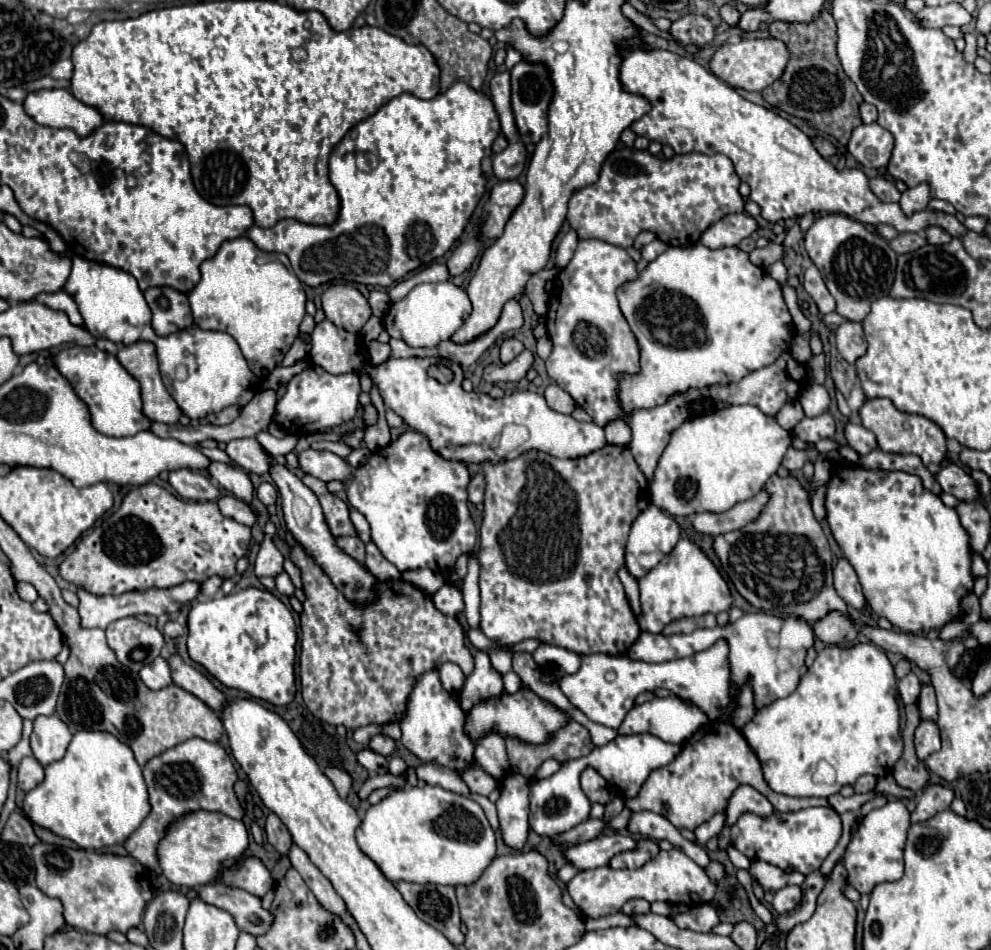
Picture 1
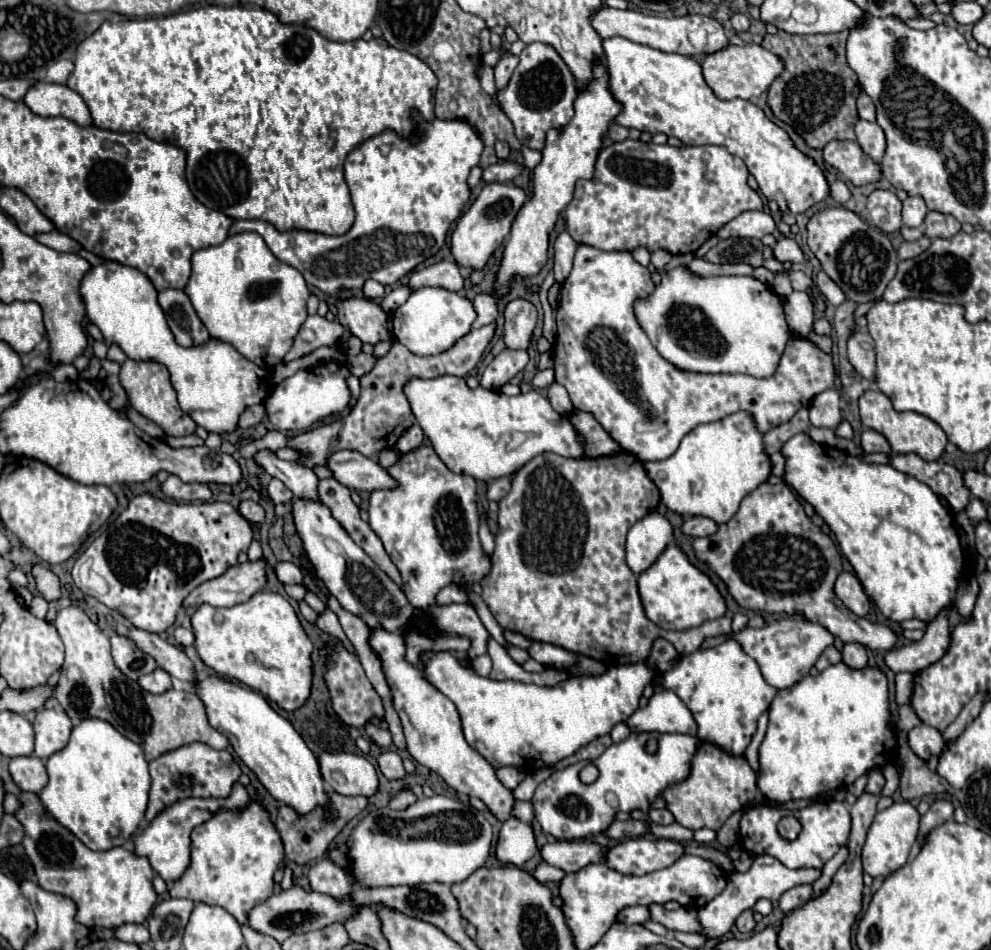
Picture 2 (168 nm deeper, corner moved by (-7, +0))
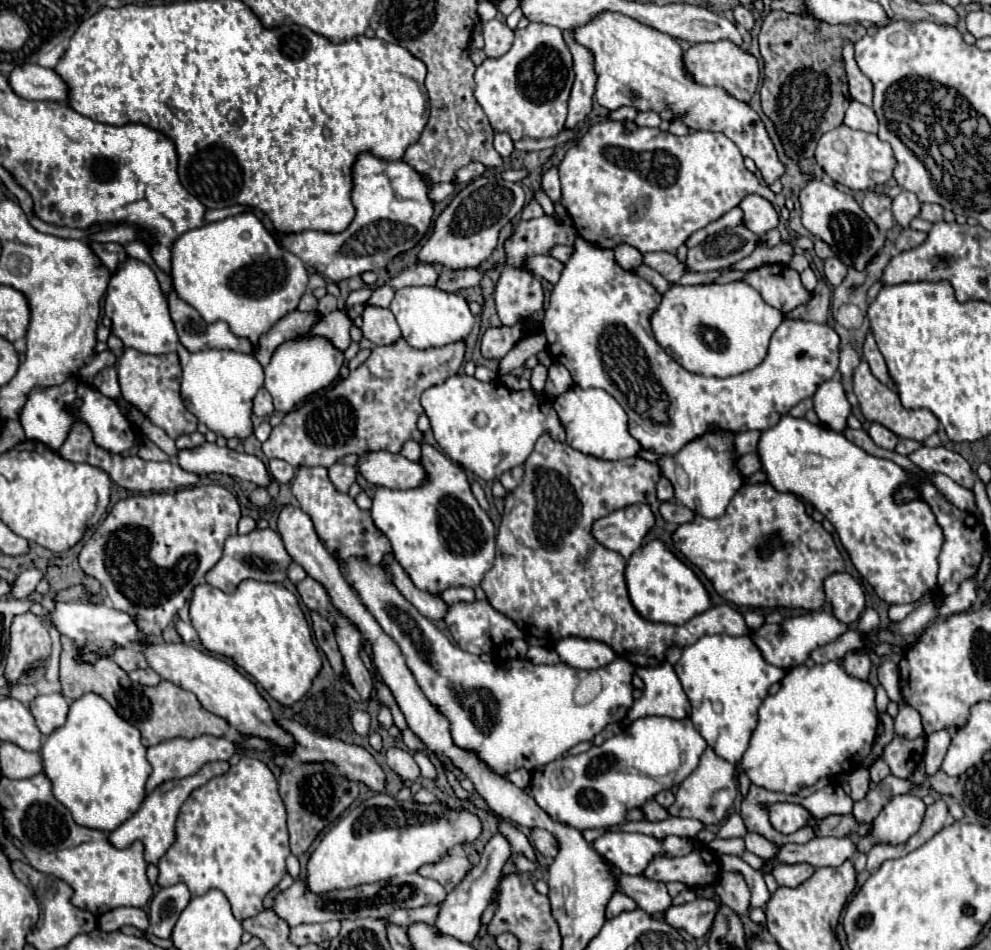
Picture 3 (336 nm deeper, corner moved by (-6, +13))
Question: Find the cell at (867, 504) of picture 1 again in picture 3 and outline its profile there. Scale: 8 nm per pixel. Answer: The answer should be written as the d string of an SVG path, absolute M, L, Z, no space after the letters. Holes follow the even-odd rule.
M782 415L774 427L762 431L758 441L758 457L762 471L766 473L766 481L770 481L774 489L782 493L794 493L796 497L810 501L836 527L836 533L854 567L874 587L880 599L890 605L912 603L920 599L922 593L936 589L938 555L944 543L944 535L924 501L910 501L904 505L894 503L892 497L900 483L914 483L914 477L902 467L888 459L868 455L838 431L822 425L812 425L810 421L796 419L792 415Z

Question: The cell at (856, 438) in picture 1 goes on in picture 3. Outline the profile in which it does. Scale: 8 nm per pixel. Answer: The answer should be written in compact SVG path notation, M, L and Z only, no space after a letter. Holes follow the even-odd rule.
M872 423L870 429L868 429L868 433L870 433L872 441L878 447L884 447L884 449L890 449L892 451L896 447L896 443L898 443L898 437L892 431L888 431L884 425L880 425L880 423Z

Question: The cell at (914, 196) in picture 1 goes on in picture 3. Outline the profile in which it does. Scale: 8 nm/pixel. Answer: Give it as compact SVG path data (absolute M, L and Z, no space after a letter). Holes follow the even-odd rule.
M902 191L894 201L892 201L892 213L894 219L900 227L908 227L910 221L920 213L920 201L914 193Z

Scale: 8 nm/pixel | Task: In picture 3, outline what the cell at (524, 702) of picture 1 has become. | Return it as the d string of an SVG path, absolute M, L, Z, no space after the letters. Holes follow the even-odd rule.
M352 557L342 571L344 579L358 591L362 603L384 633L400 647L426 699L448 719L454 745L476 753L478 759L500 777L520 767L534 771L562 757L580 741L590 741L608 723L622 721L632 707L634 667L626 659L618 659L600 669L602 691L592 703L580 707L574 703L574 689L584 671L566 663L534 665L528 659L486 663L478 655L452 645L430 619L422 617L414 605L400 595L382 567Z

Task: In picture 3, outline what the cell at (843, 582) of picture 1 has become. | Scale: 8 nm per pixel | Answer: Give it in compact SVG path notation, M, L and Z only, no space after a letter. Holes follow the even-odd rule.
M834 573L824 581L826 601L830 613L838 617L838 621L850 625L858 621L864 611L864 591L848 573Z

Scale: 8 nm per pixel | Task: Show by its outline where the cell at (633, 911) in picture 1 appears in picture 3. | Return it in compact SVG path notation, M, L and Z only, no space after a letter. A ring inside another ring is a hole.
M616 891L616 893L610 897L608 905L606 905L606 919L610 919L610 917L618 917L618 913L634 911L634 909L636 909L636 903L634 903L630 897L626 897L624 893Z

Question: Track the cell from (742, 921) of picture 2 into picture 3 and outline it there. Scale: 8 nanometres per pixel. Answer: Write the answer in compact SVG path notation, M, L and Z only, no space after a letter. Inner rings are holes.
M720 873L718 881L714 883L716 893L720 895L722 903L728 905L738 915L748 915L750 911L750 889L740 873Z

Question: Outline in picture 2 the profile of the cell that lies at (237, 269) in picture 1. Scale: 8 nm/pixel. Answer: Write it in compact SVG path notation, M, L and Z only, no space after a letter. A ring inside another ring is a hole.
M257 232L233 234L219 246L197 250L191 262L193 272L185 294L209 334L233 344L263 370L271 372L281 364L307 318L309 288L301 272L275 258Z

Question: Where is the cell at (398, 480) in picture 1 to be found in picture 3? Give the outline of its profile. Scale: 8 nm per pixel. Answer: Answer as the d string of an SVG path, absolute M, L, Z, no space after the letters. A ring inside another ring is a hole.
M422 445L420 463L428 471L428 481L422 487L408 491L378 487L370 509L372 519L376 527L390 539L396 561L402 565L402 569L408 573L410 581L418 589L440 595L450 587L476 587L480 585L484 573L494 565L494 553L496 553L494 523L474 499L468 477L460 465L452 463L444 453L440 453L432 445Z

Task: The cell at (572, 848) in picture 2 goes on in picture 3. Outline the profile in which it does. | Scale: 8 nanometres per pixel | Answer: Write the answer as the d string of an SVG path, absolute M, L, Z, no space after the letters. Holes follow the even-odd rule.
M532 829L530 833L532 837L532 843L534 847L546 857L546 859L552 859L556 853L558 853L558 841L544 829Z

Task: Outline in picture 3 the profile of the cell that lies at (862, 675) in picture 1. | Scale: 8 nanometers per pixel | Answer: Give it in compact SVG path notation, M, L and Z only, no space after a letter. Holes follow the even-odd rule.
M836 661L814 667L798 665L786 673L780 691L762 701L758 727L738 769L758 787L796 795L822 777L836 777L858 769L872 751L876 725L878 709L868 681L846 675Z

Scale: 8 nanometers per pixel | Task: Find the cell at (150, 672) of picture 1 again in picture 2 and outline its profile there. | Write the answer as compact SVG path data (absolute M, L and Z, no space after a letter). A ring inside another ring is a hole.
M155 668L151 674L145 674L139 678L141 688L145 688L151 694L161 694L171 688L171 676L163 668Z

